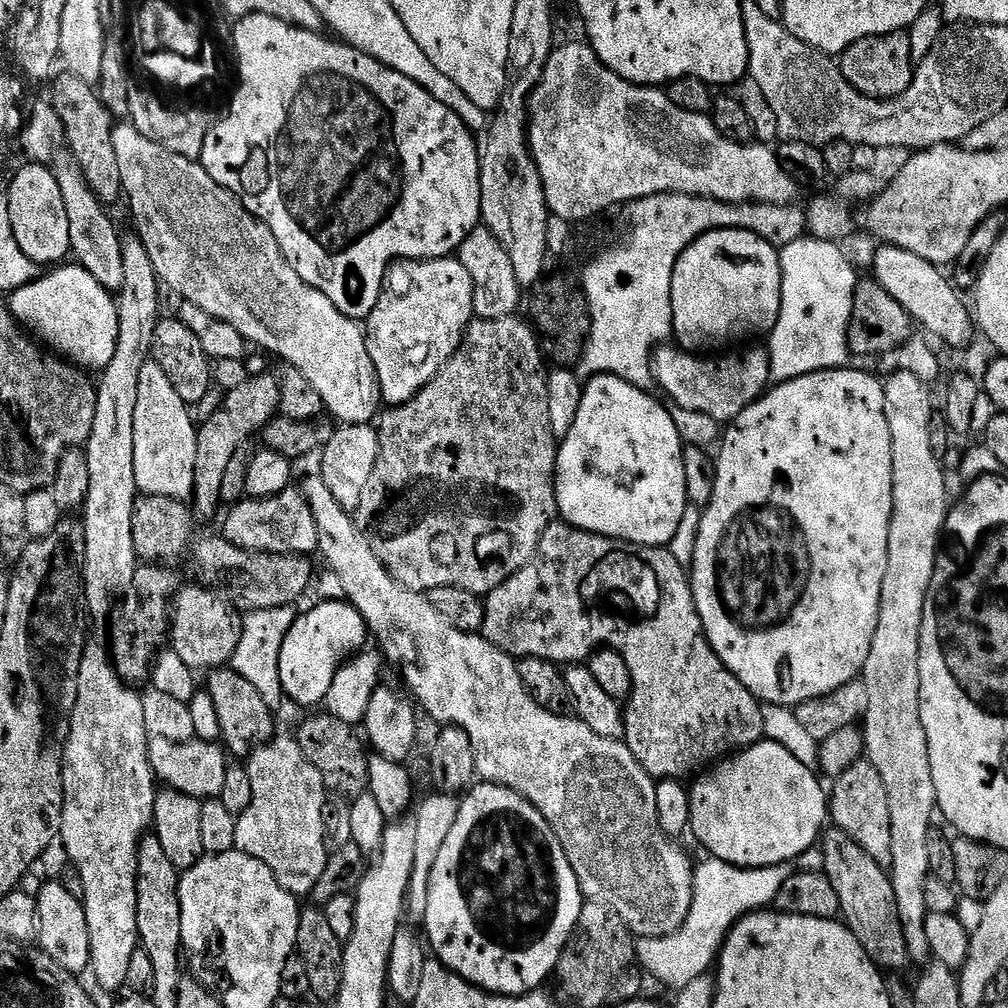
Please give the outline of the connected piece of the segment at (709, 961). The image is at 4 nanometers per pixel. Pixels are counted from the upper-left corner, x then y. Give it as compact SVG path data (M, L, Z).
M704 858L694 868L694 898L686 922L665 936L641 936L636 940L635 963L649 977L671 990L690 986L694 978L713 971L720 948L729 930L751 912L767 909L782 890L782 882L794 871L791 863L771 864L765 868L739 868L715 858Z

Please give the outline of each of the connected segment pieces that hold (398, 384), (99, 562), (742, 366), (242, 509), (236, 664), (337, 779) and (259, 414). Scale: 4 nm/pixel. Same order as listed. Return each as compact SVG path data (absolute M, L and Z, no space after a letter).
M401 258L389 264L378 302L366 321L381 401L388 406L410 402L459 350L473 319L474 278L458 258Z
M139 234L131 235L125 235L120 241L122 286L116 301L118 340L113 358L98 376L94 430L86 445L90 462L90 494L82 509L82 519L86 530L84 602L89 617L113 615L118 601L131 589L138 567L132 529L138 495L134 478L134 405L138 402L138 378L142 366L149 363L156 346L154 334L162 319L162 285L142 238Z
M661 346L655 349L652 357L652 372L655 383L677 404L688 412L697 412L700 416L709 416L712 420L731 422L735 416L742 414L746 406L760 399L769 387L772 375L770 374L770 358L767 347L744 348L741 352L729 351L727 354L693 354L684 351L679 346Z
M289 486L277 496L264 500L245 498L227 509L222 535L234 546L251 552L282 552L285 554L312 554L319 549L318 526L303 491Z
M291 604L270 610L249 611L243 617L241 642L230 663L238 674L242 674L242 678L246 678L246 682L250 682L258 689L258 694L262 694L266 706L270 706L273 710L279 709L279 704L285 703L286 700L280 673L280 655L284 649L286 634L290 626L294 626L297 615L297 609Z
M327 714L312 716L301 726L300 733L295 733L294 739L300 743L306 758L316 767L318 774L322 774L322 782L328 792L355 798L368 791L370 752L361 733L353 725Z
M275 375L249 376L242 386L223 393L220 408L216 408L208 416L205 424L199 425L196 441L198 442L198 458L194 464L194 490L190 497L190 508L197 517L212 520L216 511L222 508L222 477L230 458L234 458L234 450L245 447L252 435L263 433L264 427L278 415L280 411L280 381Z

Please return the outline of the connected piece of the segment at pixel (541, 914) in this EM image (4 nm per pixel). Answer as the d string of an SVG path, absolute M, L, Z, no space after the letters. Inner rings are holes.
M476 782L471 785L463 793L462 801L460 803L460 810L458 812L458 822L454 822L454 830L450 830L450 835L446 838L446 846L442 846L442 851L438 853L438 862L434 862L434 870L430 874L430 894L426 898L426 914L422 918L423 935L426 937L427 947L430 949L431 955L440 963L446 965L454 974L458 974L466 982L470 982L475 988L482 988L485 992L493 992L495 996L524 996L528 992L535 992L541 987L540 984L544 979L551 977L556 970L556 963L560 960L560 955L564 952L564 947L568 945L568 939L572 937L572 931L576 929L578 922L578 914L582 910L585 902L585 895L580 890L580 883L574 874L574 866L570 866L570 858L566 858L566 850L562 850L562 842L558 842L558 838L554 834L554 830L550 826L550 822L546 822L546 818L534 807L533 804L526 798L522 798L522 794L518 794L514 790L510 790L506 786L498 786L497 784L486 784L483 782Z

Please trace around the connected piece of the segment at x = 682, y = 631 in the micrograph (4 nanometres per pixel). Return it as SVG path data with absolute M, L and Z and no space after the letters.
M554 522L548 527L546 534L542 534L540 545L532 561L526 566L522 566L522 570L515 572L509 580L502 582L502 586L487 593L484 600L482 635L495 648L501 648L503 652L513 658L533 656L561 666L583 665L591 660L592 655L599 652L601 648L612 648L618 654L622 654L622 658L626 658L626 666L630 666L630 678L632 679L632 694L628 697L626 707L623 709L624 735L622 739L634 754L634 758L638 758L640 765L657 782L661 780L683 781L684 776L691 777L693 774L707 769L713 762L737 752L743 752L746 748L753 748L755 744L765 739L762 710L760 709L761 701L757 700L754 694L750 694L750 690L746 690L746 686L742 686L742 682L738 682L738 678L734 674L730 674L730 670L722 662L722 658L718 658L718 654L714 654L704 633L698 606L694 602L689 573L686 571L685 565L680 564L678 558L674 558L674 554L668 551L667 547L651 548L645 544L631 544L625 540L615 540L609 536L599 536L593 532L575 528L573 524Z

